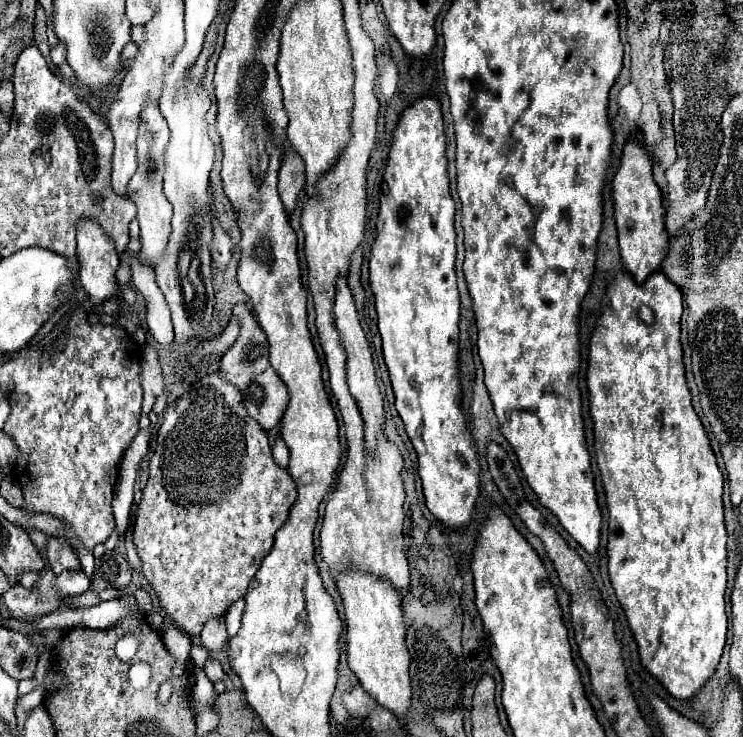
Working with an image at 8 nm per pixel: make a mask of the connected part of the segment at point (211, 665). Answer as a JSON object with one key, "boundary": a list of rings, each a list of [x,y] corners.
{"boundary":[[[209,659],[207,663],[205,663],[205,675],[213,681],[213,683],[217,683],[217,681],[221,681],[223,679],[223,669],[221,669],[221,665],[219,665],[219,661],[217,659]]]}

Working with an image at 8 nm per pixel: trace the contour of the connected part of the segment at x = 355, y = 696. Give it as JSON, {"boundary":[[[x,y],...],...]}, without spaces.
{"boundary":[[[355,685],[343,693],[343,705],[351,717],[361,717],[367,715],[367,711],[373,709],[373,705],[377,703],[361,689],[361,685]]]}

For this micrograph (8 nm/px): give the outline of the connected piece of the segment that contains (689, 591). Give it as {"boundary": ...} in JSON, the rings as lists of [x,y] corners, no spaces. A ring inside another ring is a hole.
{"boundary":[[[621,271],[615,281],[609,285],[605,297],[603,297],[603,313],[601,319],[593,331],[591,345],[589,345],[589,367],[587,367],[587,389],[589,389],[589,401],[591,401],[591,419],[595,423],[595,451],[597,451],[597,465],[603,477],[605,495],[607,495],[607,507],[609,507],[609,577],[613,583],[613,589],[617,593],[617,599],[625,611],[629,629],[635,637],[635,643],[639,647],[639,659],[643,667],[679,701],[693,699],[705,683],[713,677],[723,647],[725,647],[725,635],[727,635],[727,613],[725,613],[725,589],[727,589],[727,551],[725,551],[725,525],[723,525],[723,475],[717,467],[715,455],[711,451],[707,433],[695,415],[691,407],[691,393],[685,383],[685,369],[683,369],[683,351],[681,351],[681,313],[683,313],[683,297],[677,285],[673,285],[663,271],[653,273],[643,285],[637,285],[631,275]]]}

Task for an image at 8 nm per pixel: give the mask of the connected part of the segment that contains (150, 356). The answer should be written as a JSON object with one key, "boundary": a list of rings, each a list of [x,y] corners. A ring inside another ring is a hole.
{"boundary":[[[145,345],[143,365],[145,365],[145,369],[141,369],[143,391],[145,391],[143,413],[149,415],[155,399],[163,393],[163,375],[161,375],[161,367],[159,367],[159,361],[157,361],[157,351],[151,345]]]}

